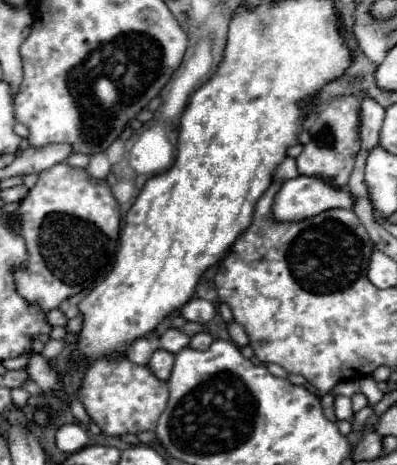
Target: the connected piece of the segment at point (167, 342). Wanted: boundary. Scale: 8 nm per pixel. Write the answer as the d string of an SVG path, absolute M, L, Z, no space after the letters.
M167 329L161 339L159 339L159 349L171 351L171 353L179 353L181 349L185 349L189 345L189 335L181 333L179 329Z

